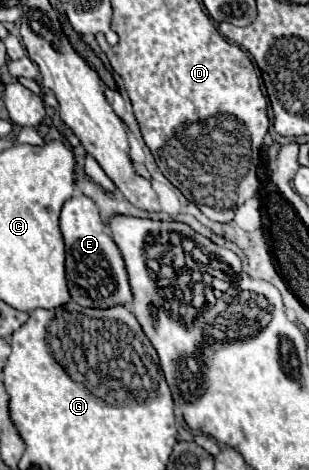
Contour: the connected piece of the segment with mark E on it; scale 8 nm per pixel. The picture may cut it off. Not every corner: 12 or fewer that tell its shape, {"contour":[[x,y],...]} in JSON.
{"contour":[[93,199],[61,211],[69,295],[129,305],[125,261]]}

